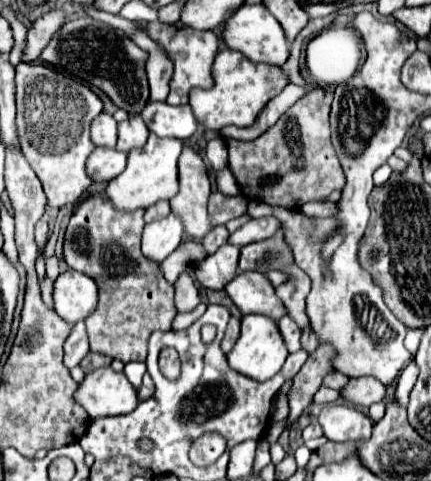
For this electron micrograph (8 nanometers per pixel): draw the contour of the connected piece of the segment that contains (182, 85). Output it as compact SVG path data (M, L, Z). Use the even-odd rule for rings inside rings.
M151 22L147 28L149 38L157 40L167 54L171 56L173 64L175 64L175 72L173 78L169 82L169 96L165 102L169 104L187 104L187 96L191 88L211 88L213 86L213 76L211 76L211 66L213 66L213 58L219 50L219 36L213 30L201 32L201 30L191 30L183 24L179 24L181 28L169 26L169 24L161 24L161 22Z

